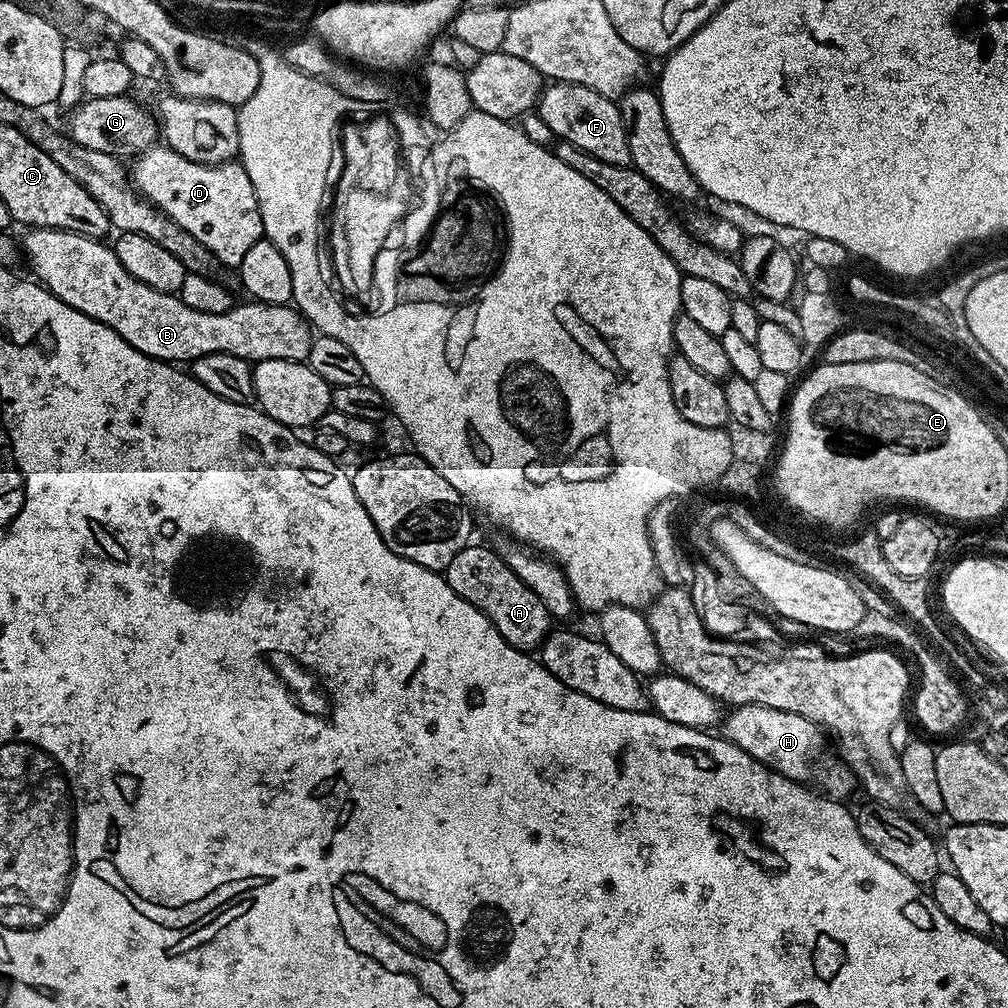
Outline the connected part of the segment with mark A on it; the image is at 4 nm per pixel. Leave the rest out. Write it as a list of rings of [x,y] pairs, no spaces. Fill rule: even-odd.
[[[477,542],[469,543],[467,548],[454,554],[454,562],[446,569],[446,579],[450,587],[466,602],[470,602],[502,634],[510,646],[521,650],[536,650],[544,643],[550,629],[553,627],[553,617],[548,615],[546,606],[510,566],[491,547],[483,548]]]

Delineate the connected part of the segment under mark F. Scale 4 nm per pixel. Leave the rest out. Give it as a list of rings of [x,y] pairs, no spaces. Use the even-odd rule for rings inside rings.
[[[560,80],[557,84],[549,83],[540,94],[538,114],[542,122],[550,126],[557,141],[570,142],[578,146],[578,150],[594,158],[602,158],[602,162],[610,162],[610,166],[631,165],[630,142],[626,126],[622,122],[620,105],[613,97],[605,96],[599,87],[571,84],[568,80]]]

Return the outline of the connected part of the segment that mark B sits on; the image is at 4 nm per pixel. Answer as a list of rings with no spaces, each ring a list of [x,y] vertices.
[[[28,228],[25,231],[22,252],[26,264],[32,267],[31,275],[59,300],[74,306],[82,314],[110,326],[122,339],[130,342],[134,350],[146,354],[155,360],[169,362],[191,362],[206,354],[234,354],[249,362],[257,360],[298,360],[307,361],[310,346],[314,339],[313,329],[295,307],[288,304],[261,304],[259,302],[237,303],[226,314],[202,314],[180,300],[179,295],[154,290],[146,282],[138,282],[118,262],[115,247],[104,245],[103,239],[95,236],[83,236],[57,228]]]

